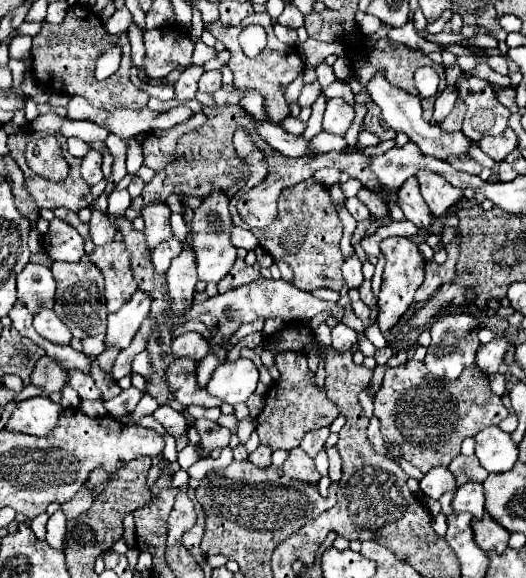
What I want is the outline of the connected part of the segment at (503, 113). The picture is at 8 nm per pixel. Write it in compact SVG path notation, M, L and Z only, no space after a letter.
M461 75L457 81L457 93L467 105L463 135L473 141L481 141L485 135L501 135L507 129L509 109L499 103L487 81Z

